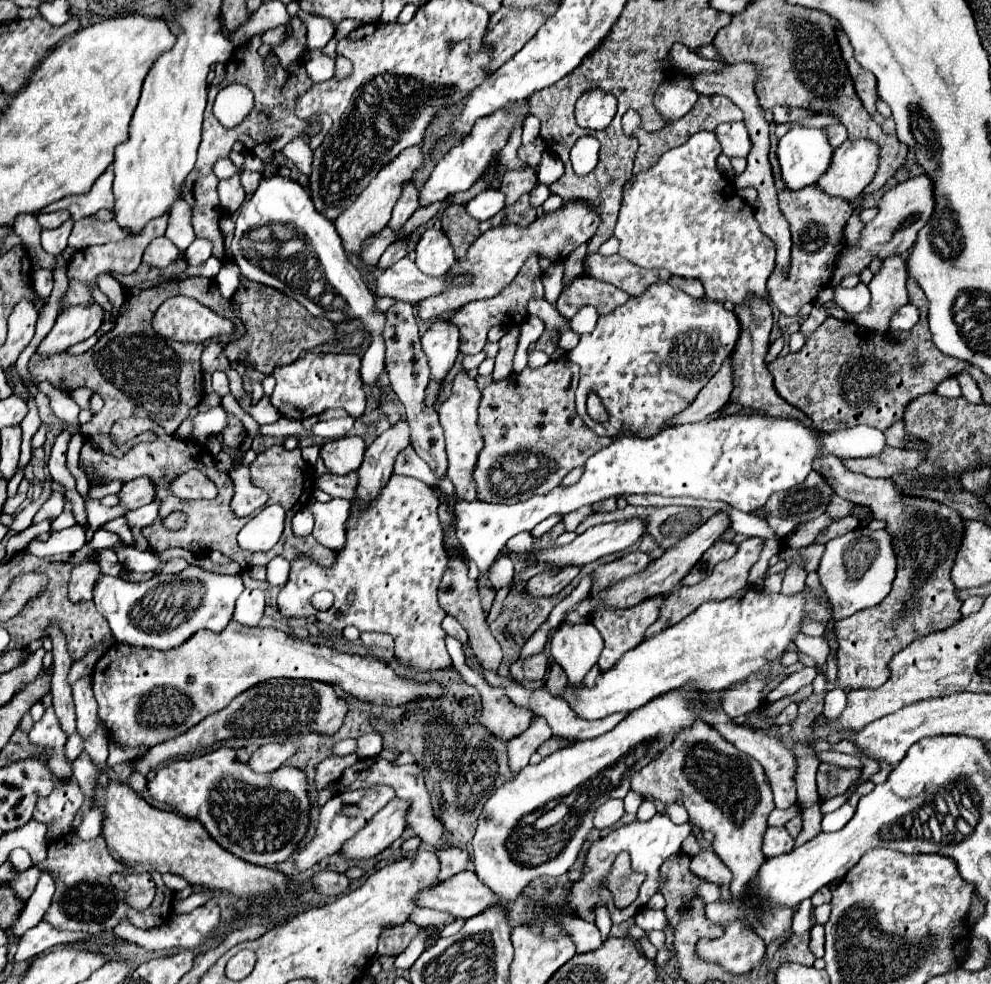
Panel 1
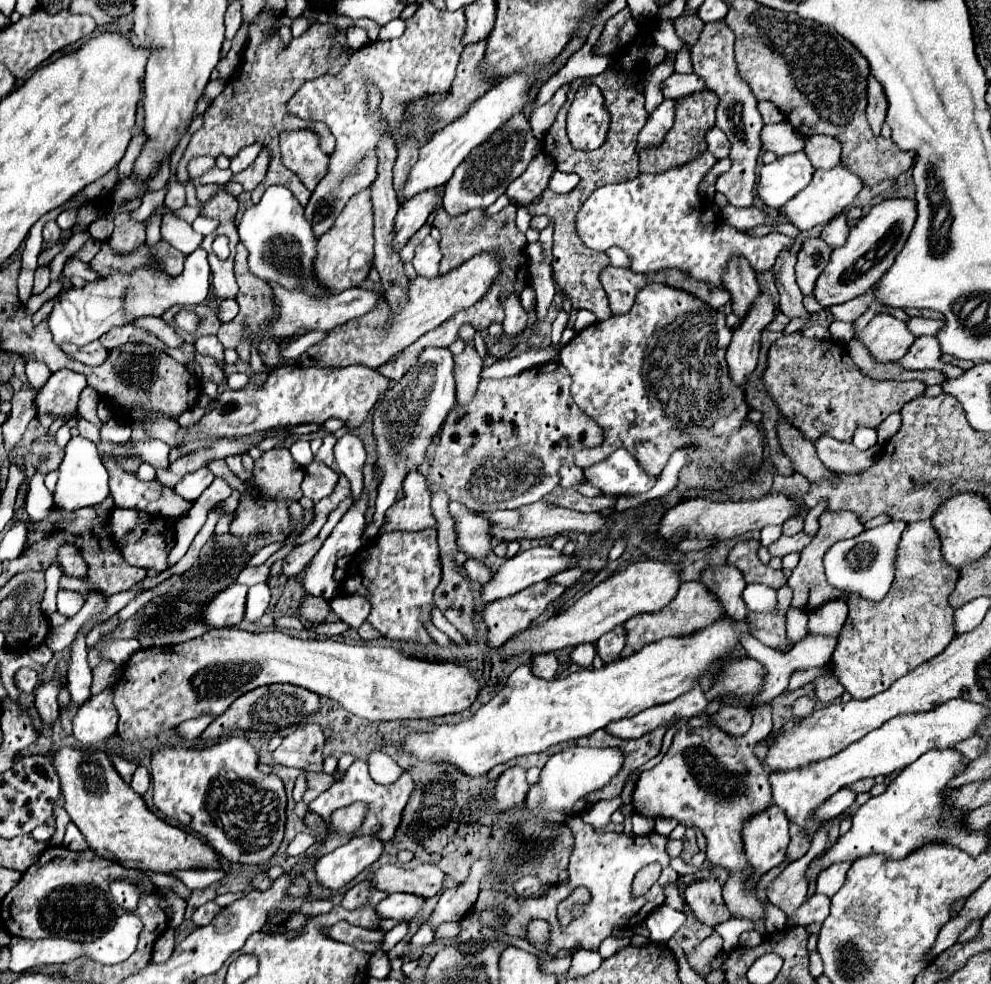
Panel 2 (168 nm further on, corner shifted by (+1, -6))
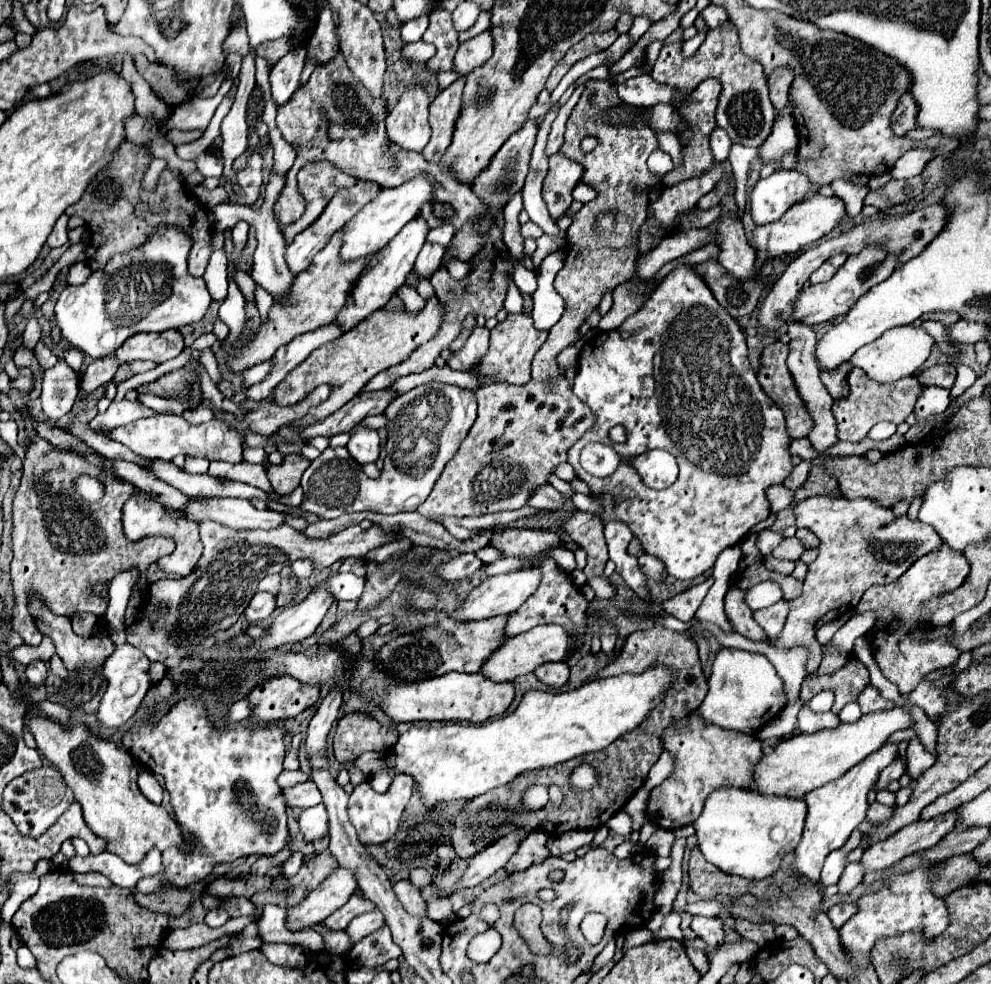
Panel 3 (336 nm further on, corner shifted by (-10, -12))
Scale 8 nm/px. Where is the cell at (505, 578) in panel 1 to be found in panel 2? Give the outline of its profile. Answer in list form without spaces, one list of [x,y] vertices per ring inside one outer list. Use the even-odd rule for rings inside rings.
[[[466,559],[464,565],[462,565],[462,569],[466,571],[466,577],[468,577],[470,581],[484,583],[484,581],[488,581],[488,577],[492,577],[492,571],[488,571],[488,569],[484,567],[484,563],[478,561],[478,559]]]

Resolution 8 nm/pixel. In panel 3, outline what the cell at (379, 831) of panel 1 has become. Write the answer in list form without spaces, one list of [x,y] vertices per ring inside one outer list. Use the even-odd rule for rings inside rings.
[[[335,867],[335,871],[329,873],[299,905],[289,907],[287,929],[299,931],[325,921],[333,911],[347,903],[357,887],[355,871],[347,867]]]

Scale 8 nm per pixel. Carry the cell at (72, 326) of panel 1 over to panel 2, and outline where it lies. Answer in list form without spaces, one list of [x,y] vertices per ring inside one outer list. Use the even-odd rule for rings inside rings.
[[[196,249],[186,257],[184,271],[178,277],[164,273],[156,261],[146,263],[132,273],[114,271],[106,279],[90,281],[84,287],[68,289],[58,295],[58,301],[52,307],[48,317],[50,333],[58,345],[74,343],[88,345],[108,333],[112,327],[130,325],[140,317],[164,315],[166,309],[174,305],[198,305],[206,299],[210,287],[210,267],[204,249]]]

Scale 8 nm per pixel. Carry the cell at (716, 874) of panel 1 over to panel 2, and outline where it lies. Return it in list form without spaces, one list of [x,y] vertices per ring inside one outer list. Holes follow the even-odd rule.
[[[702,879],[688,885],[684,899],[702,925],[716,927],[730,919],[730,911],[722,899],[722,887],[716,879]]]

